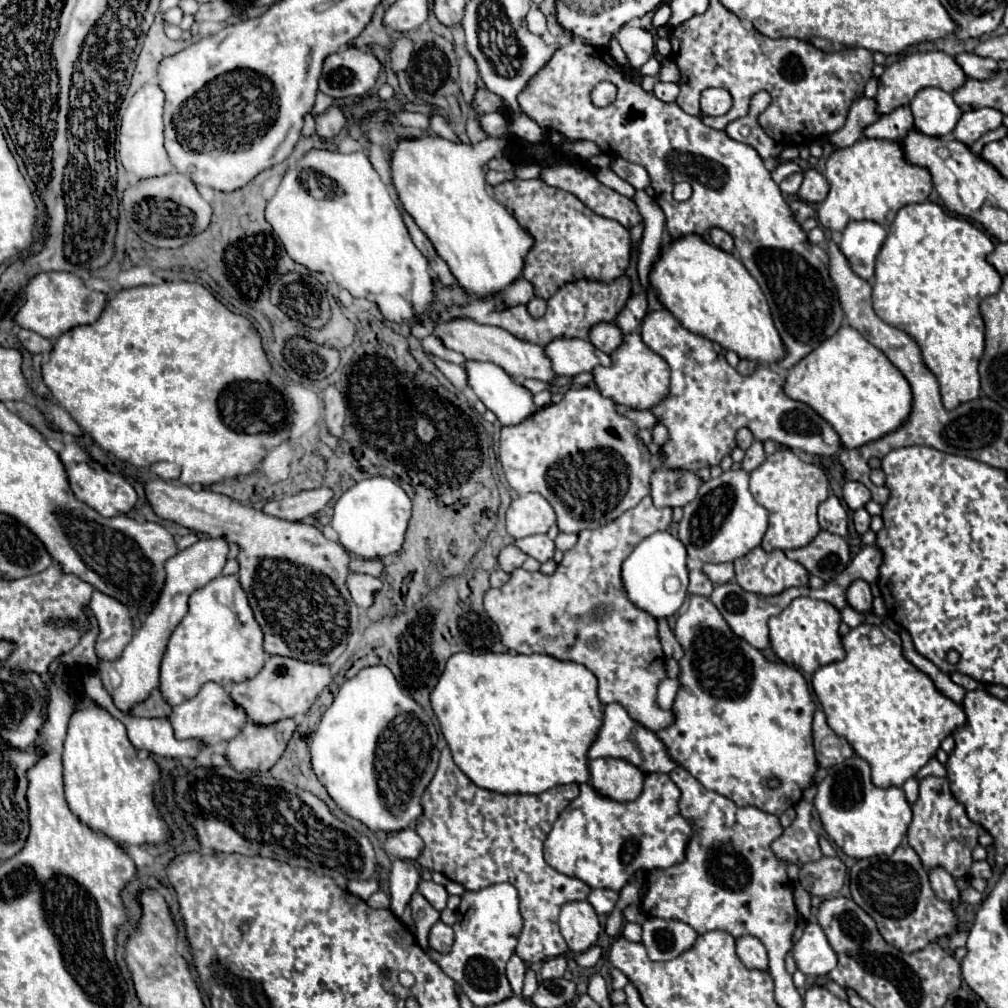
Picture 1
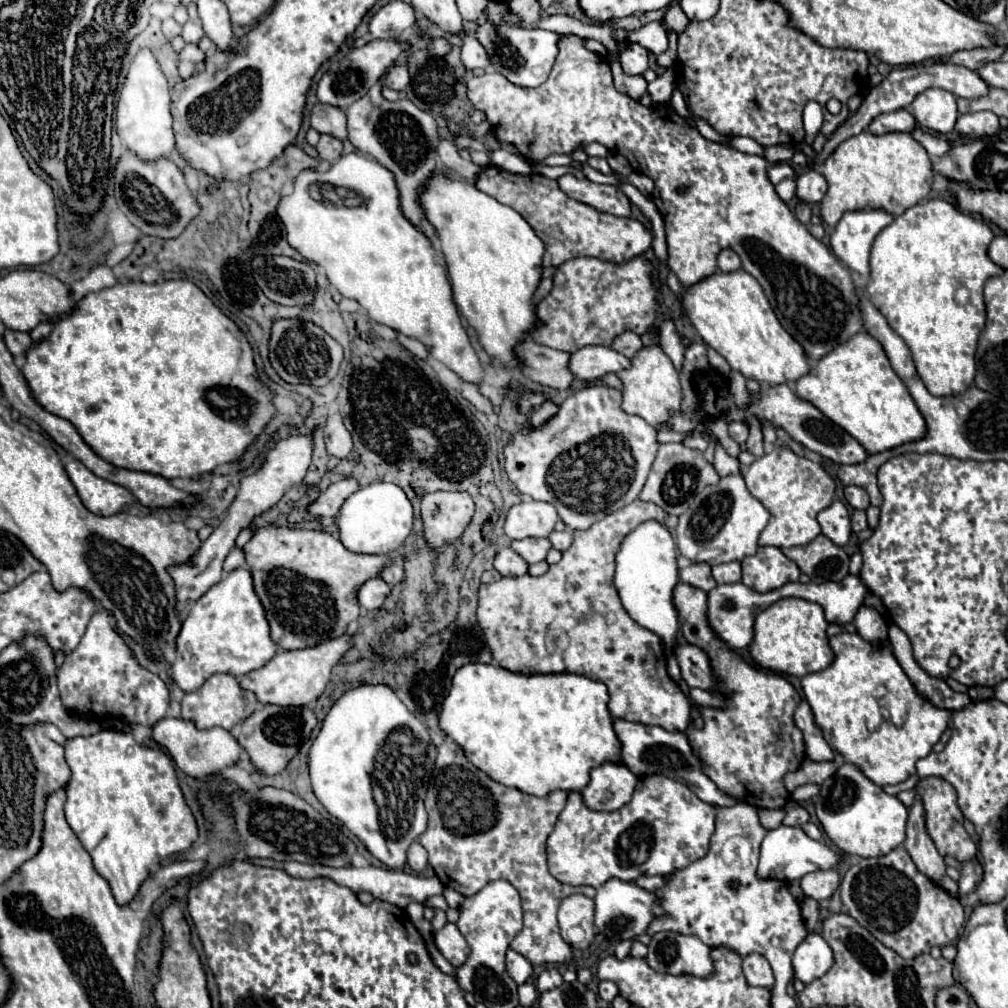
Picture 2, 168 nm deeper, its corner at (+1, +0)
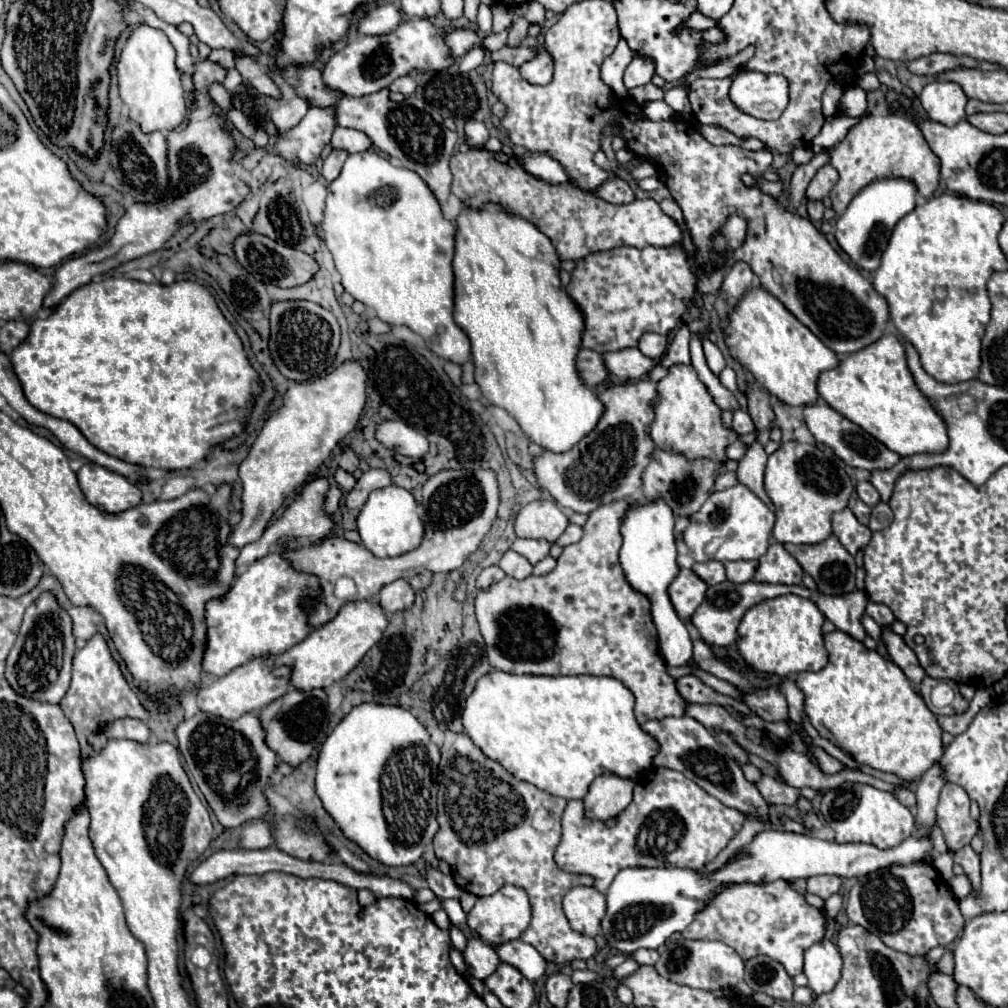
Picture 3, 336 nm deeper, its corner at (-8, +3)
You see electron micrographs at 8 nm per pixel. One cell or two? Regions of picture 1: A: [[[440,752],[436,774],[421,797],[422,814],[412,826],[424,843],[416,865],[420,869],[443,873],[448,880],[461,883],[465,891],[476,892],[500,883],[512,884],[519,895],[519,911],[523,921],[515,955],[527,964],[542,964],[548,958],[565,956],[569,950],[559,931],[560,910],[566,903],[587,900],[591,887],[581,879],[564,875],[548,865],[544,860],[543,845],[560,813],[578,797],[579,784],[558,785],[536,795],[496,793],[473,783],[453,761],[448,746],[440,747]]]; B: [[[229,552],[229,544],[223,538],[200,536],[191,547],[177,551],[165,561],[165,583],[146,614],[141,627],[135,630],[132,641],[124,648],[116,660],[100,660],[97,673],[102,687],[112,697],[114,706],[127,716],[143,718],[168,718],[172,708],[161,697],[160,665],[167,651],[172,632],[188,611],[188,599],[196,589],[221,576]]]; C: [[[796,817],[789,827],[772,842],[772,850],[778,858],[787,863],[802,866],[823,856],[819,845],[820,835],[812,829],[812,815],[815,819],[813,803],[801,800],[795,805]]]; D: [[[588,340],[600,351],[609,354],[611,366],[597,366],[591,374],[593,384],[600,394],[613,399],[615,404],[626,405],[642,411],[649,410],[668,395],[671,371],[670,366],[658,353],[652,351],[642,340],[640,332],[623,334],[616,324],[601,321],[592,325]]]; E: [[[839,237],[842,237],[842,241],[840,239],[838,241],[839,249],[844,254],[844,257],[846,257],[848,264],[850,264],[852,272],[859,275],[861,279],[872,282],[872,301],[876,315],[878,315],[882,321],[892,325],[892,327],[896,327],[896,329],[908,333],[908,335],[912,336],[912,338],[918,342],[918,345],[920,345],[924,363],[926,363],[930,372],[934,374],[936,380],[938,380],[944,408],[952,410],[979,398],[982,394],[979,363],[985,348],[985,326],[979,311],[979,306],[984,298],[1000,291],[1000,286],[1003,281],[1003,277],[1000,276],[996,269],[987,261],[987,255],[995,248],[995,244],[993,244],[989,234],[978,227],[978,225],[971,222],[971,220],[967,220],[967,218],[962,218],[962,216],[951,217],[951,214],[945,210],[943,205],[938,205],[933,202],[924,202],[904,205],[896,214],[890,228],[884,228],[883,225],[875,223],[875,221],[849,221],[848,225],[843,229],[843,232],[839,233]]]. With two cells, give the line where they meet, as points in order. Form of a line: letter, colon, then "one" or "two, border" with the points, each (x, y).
A: one
B: two, border (158, 688), (156, 687), (143, 701), (137, 704), (131, 710), (131, 715)
C: one
D: two, border (623, 334), (622, 342), (612, 352), (608, 353)
E: two, border (887, 228), (885, 238), (875, 259), (873, 281)

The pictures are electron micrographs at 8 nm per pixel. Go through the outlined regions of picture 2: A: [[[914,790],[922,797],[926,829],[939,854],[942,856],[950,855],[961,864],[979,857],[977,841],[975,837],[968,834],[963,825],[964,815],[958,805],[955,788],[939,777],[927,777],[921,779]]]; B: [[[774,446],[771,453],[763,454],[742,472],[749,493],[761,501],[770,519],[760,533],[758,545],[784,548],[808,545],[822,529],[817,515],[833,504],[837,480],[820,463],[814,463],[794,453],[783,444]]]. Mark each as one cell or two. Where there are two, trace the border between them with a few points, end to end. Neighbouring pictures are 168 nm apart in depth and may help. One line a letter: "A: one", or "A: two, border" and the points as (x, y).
A: one
B: one

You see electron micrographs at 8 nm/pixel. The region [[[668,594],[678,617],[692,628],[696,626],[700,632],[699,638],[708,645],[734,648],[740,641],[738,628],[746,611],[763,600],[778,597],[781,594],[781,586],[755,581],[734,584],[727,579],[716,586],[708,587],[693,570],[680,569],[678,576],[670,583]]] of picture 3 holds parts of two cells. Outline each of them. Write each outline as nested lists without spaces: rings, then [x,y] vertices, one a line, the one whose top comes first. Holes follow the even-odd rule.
[[[680,569],[678,576],[674,578],[668,588],[670,600],[678,617],[688,625],[698,606],[704,602],[708,585],[693,570]]]
[[[727,579],[720,584],[716,584],[716,586],[708,587],[706,598],[692,616],[690,626],[698,628],[699,638],[703,639],[708,645],[734,648],[736,643],[740,641],[738,628],[746,611],[750,610],[755,604],[759,604],[763,600],[769,600],[771,597],[778,597],[780,594],[781,586],[777,584],[755,581],[734,584]]]

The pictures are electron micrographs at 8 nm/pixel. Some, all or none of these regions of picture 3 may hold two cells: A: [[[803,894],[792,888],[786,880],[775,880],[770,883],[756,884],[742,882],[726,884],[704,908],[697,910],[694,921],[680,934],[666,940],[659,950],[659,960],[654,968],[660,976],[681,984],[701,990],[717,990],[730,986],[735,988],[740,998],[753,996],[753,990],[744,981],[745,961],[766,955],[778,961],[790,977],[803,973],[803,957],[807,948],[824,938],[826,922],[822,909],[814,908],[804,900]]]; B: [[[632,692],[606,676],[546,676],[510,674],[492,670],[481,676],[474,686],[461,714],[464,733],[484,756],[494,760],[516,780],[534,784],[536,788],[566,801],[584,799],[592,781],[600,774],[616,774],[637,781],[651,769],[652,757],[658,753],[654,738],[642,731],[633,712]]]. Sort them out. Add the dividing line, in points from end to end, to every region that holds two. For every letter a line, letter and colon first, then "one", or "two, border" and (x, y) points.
A: two, border (679, 934), (692, 939), (718, 939), (723, 941), (744, 961)
B: one

